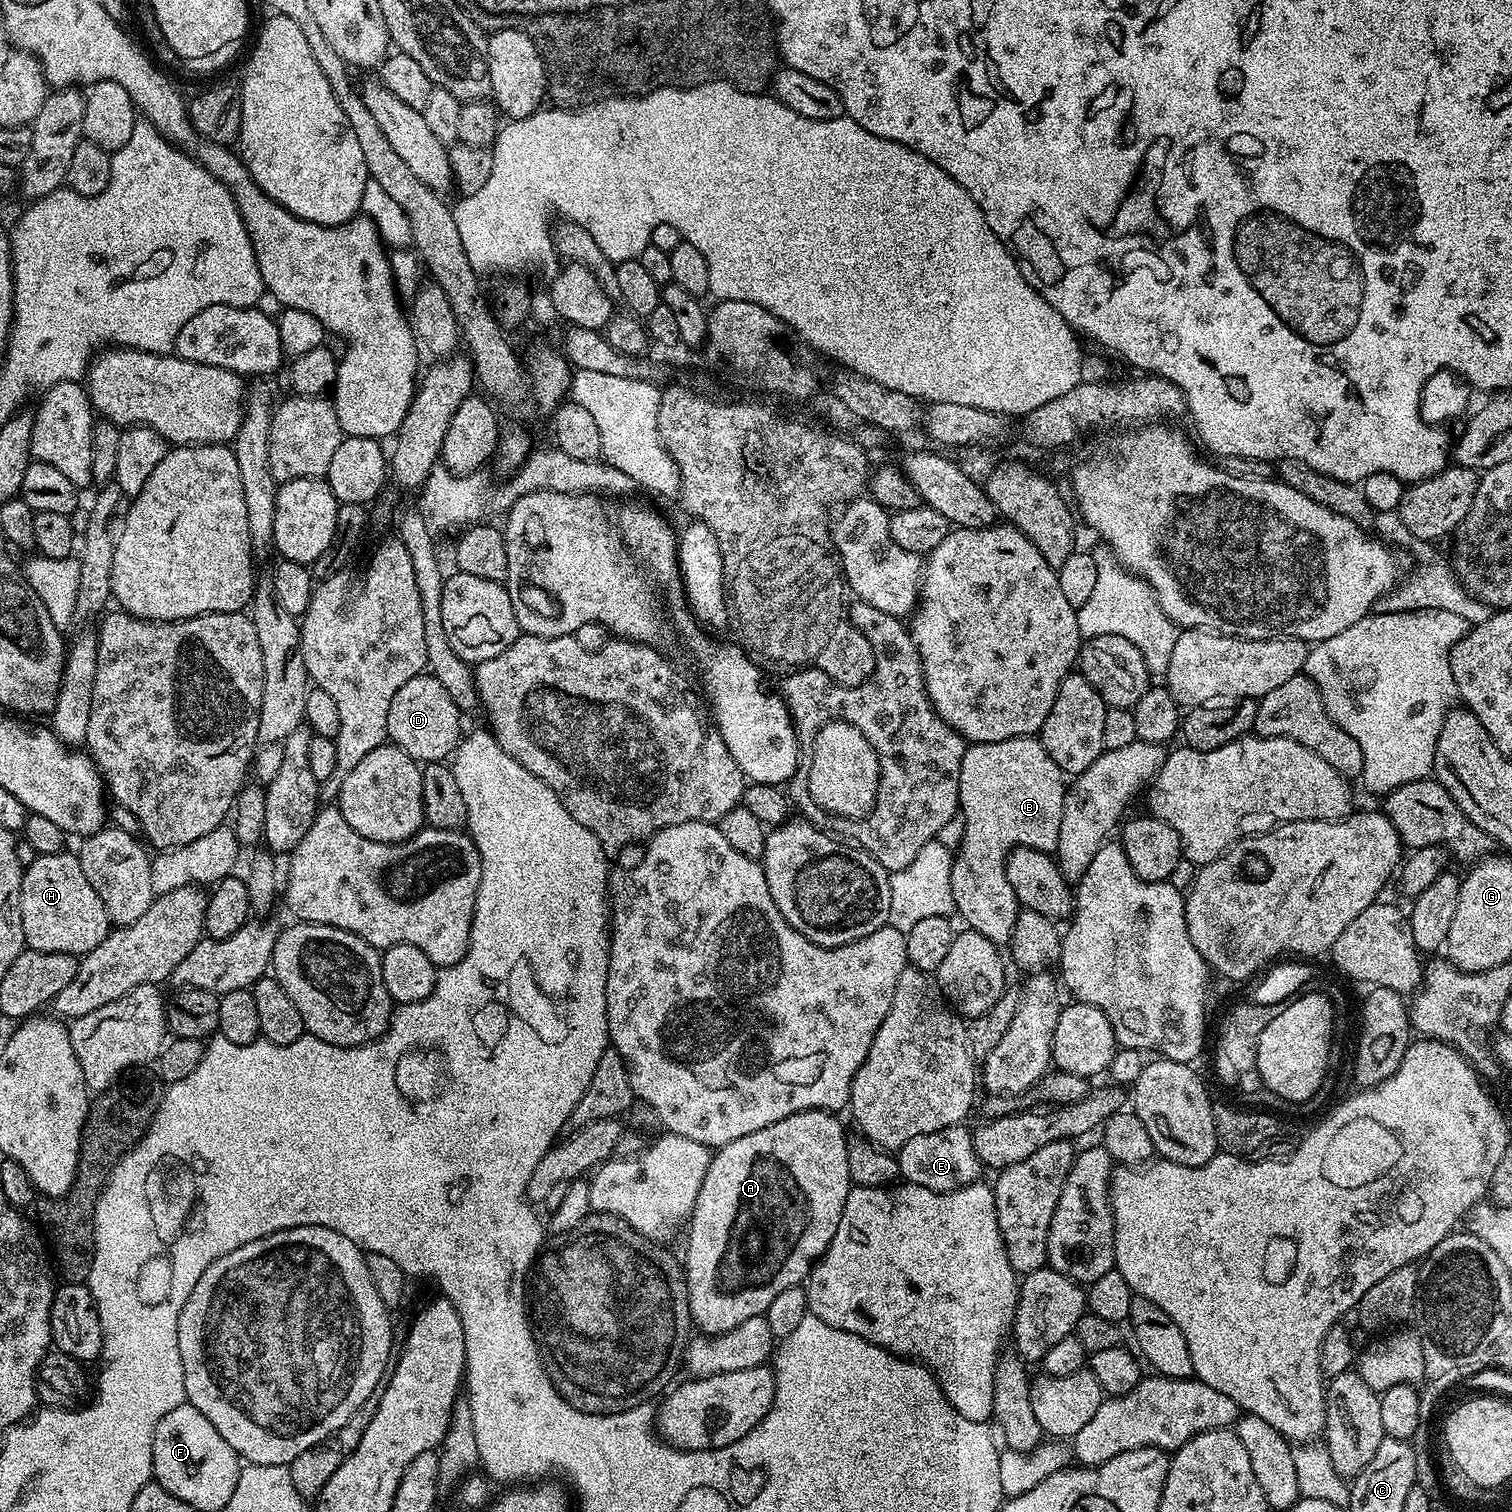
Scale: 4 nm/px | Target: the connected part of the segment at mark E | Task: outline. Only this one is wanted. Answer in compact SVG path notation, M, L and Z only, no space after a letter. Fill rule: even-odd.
M955 1124L946 1130L934 1130L934 1134L918 1134L898 1149L900 1176L907 1183L922 1186L935 1192L953 1192L981 1179L982 1165L974 1150L972 1132Z

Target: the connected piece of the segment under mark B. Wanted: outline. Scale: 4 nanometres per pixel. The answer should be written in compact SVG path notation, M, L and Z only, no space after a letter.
M1019 736L1018 738L1010 738L1002 742L986 742L985 744L969 743L962 754L962 770L958 770L958 794L960 795L960 811L959 815L964 816L964 833L960 836L960 852L958 851L952 858L952 873L950 874L950 886L954 894L954 902L956 903L956 912L965 920L967 927L990 938L990 942L994 942L997 946L1004 946L1011 941L1014 934L1014 926L1016 920L1020 917L1022 907L1016 901L1014 890L1010 886L1010 882L1006 878L1006 862L1004 861L1008 853L1014 848L1033 848L1034 850L1042 850L1049 854L1055 853L1058 846L1058 826L1062 826L1062 806L1064 805L1064 794L1066 791L1066 773L1060 769L1058 762L1054 762L1054 758L1050 758L1050 754L1046 754L1046 750L1040 745L1036 736Z

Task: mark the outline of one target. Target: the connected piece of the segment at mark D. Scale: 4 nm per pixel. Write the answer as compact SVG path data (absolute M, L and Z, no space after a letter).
M421 674L410 678L410 682L406 682L398 694L394 694L394 702L390 702L390 714L386 714L388 740L414 761L424 764L444 762L455 753L462 739L460 719L460 707L454 698L450 698L446 686L442 686L442 682L430 674Z

